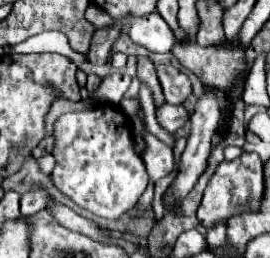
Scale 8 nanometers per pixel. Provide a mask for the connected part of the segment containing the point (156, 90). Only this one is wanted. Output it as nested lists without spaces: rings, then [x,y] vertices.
[[[147,56],[137,58],[137,78],[153,90],[155,106],[165,104],[165,98],[163,98],[163,92],[161,92],[161,86],[159,86],[159,78],[157,78],[157,72],[155,72],[155,64]]]

